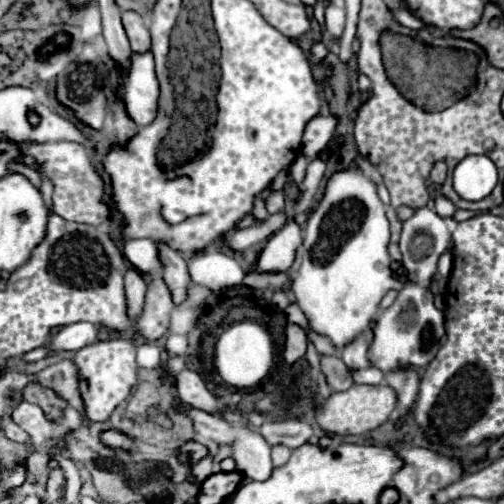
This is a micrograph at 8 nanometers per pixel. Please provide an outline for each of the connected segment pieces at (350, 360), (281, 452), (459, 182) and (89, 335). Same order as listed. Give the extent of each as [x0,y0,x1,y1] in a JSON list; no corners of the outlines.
[[341,329,371,369],[271,445,291,465],[453,155,497,201],[49,323,99,351]]

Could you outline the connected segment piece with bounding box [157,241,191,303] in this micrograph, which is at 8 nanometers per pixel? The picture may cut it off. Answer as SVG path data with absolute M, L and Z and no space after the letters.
M157 241L157 249L159 249L159 259L163 265L163 277L167 287L173 293L173 301L181 303L185 299L187 293L187 285L191 283L189 271L187 271L187 263L183 259L181 253L177 253L175 249L167 247L167 243L159 243Z

